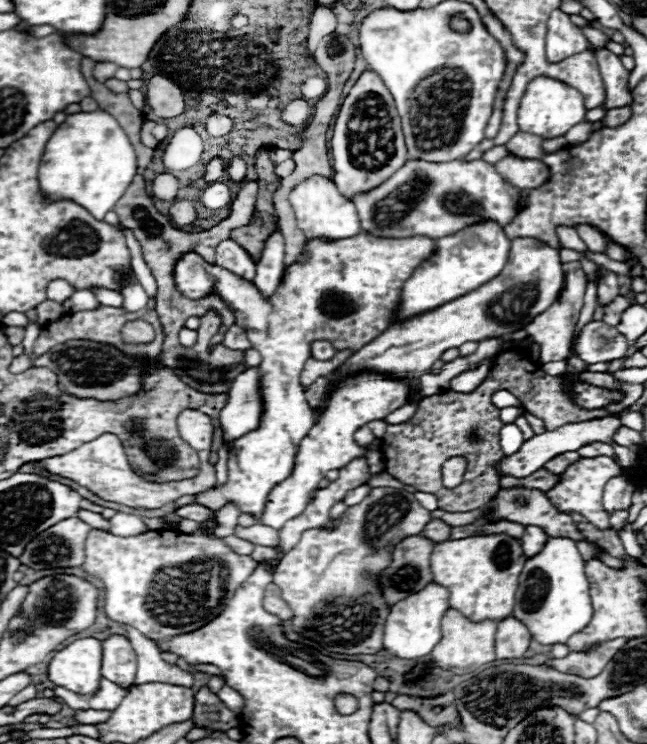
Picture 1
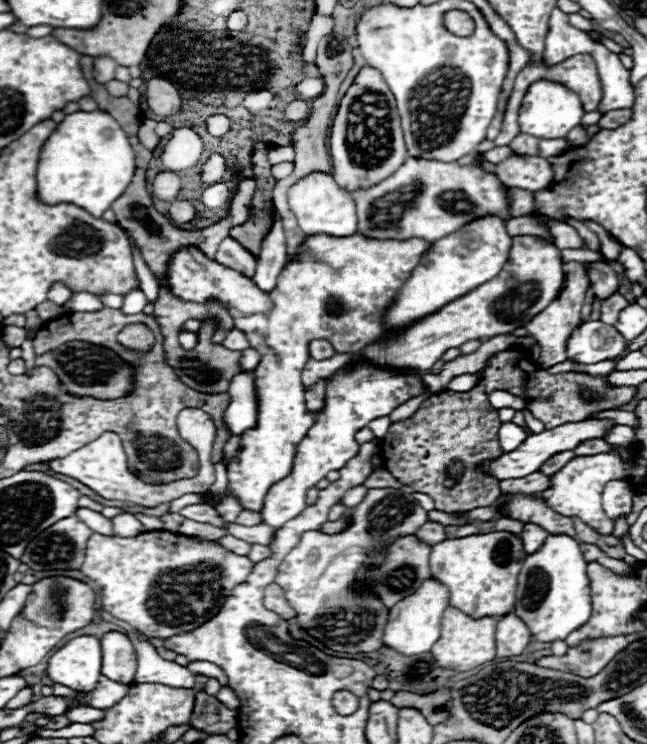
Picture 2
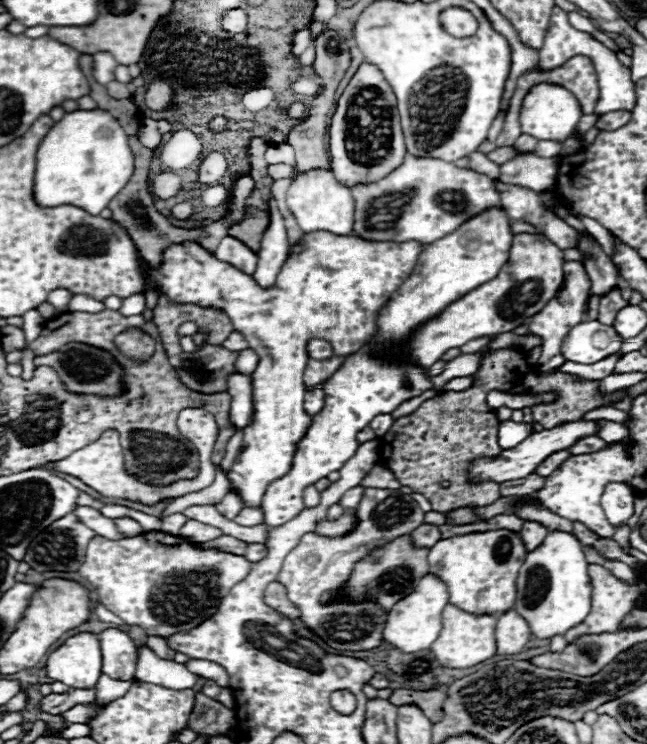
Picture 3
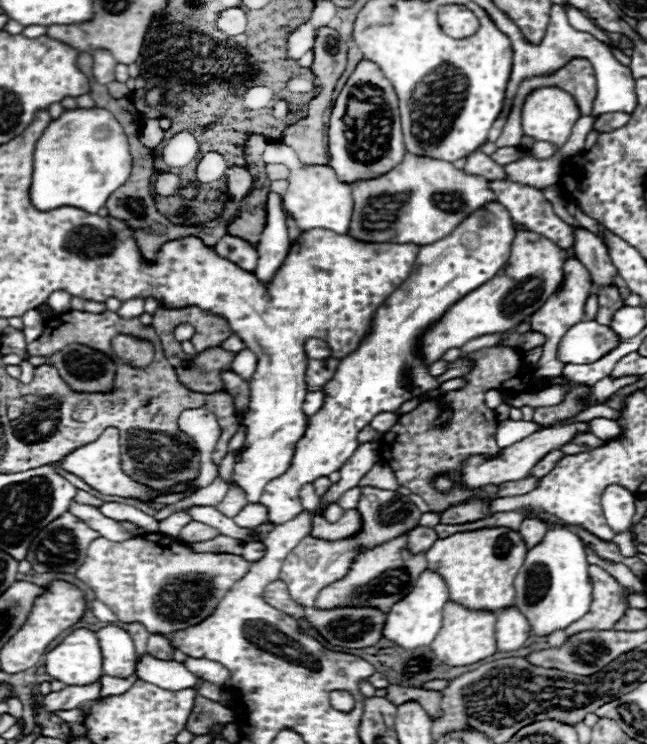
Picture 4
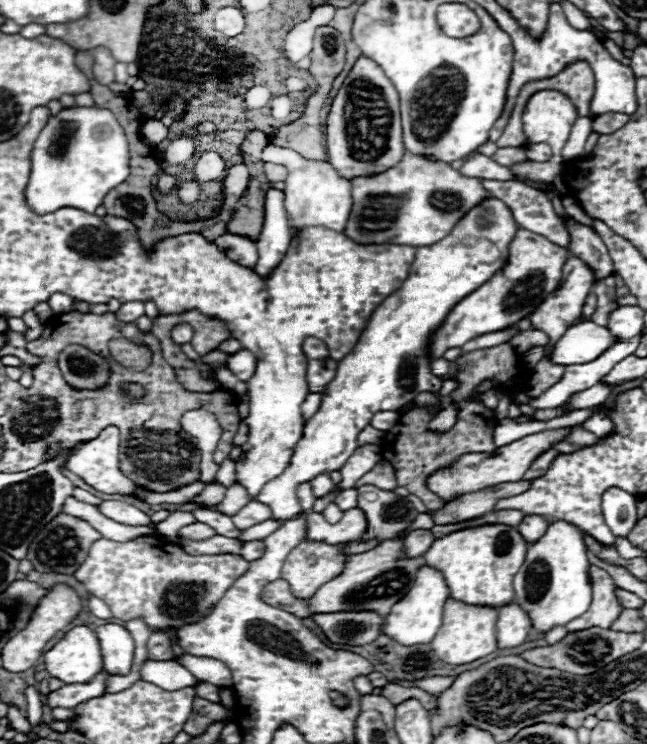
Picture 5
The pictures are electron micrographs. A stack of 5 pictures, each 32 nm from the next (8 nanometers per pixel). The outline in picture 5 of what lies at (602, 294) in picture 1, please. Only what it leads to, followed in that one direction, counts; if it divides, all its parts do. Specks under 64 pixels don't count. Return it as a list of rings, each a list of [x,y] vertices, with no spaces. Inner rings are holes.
[[[566,222],[566,226],[572,236],[572,242],[568,246],[570,254],[580,258],[584,264],[588,264],[588,268],[592,268],[596,282],[616,274],[606,244],[600,240],[600,236],[596,236],[596,232],[592,232],[588,226],[582,226],[578,222]]]

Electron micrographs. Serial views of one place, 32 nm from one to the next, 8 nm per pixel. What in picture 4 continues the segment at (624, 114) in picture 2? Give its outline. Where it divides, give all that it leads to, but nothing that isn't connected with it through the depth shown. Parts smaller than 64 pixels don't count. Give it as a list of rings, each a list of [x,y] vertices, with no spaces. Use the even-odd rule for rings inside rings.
[[[608,112],[608,114],[602,114],[602,116],[596,118],[594,130],[598,130],[598,132],[610,132],[610,130],[622,128],[624,124],[628,124],[628,120],[630,120],[630,114],[624,114],[624,112]]]

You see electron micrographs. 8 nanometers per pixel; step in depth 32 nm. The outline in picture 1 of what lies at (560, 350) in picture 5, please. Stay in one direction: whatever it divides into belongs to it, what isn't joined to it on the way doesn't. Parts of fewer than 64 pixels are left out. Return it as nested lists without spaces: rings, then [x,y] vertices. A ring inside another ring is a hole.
[[[590,322],[576,342],[578,356],[588,364],[624,360],[628,356],[628,350],[630,342],[620,336],[614,326],[608,326],[604,322]]]

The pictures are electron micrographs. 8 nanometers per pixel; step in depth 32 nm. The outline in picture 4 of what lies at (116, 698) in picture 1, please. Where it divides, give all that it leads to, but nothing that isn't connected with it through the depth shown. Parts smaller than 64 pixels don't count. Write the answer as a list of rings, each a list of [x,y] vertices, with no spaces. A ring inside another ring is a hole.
[[[104,674],[100,678],[100,700],[102,698],[110,698],[110,696],[124,694],[136,680],[138,680],[136,674],[132,674],[130,678],[110,678],[110,676]]]

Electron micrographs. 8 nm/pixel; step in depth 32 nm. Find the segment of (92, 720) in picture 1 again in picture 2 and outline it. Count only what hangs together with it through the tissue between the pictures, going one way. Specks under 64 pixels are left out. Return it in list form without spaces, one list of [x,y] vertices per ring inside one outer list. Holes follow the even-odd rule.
[[[72,708],[68,718],[72,722],[82,722],[82,724],[92,724],[96,720],[102,720],[104,718],[104,712],[98,712],[94,708]]]

